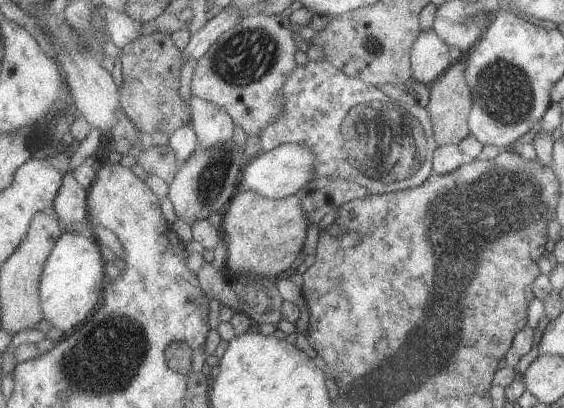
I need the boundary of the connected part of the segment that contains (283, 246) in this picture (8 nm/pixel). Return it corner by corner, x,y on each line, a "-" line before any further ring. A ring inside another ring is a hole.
240,189
224,213
227,265
237,276
265,277
277,280
289,276
293,263
303,252
310,221
302,205
302,197
294,194
284,199
267,199
256,192

